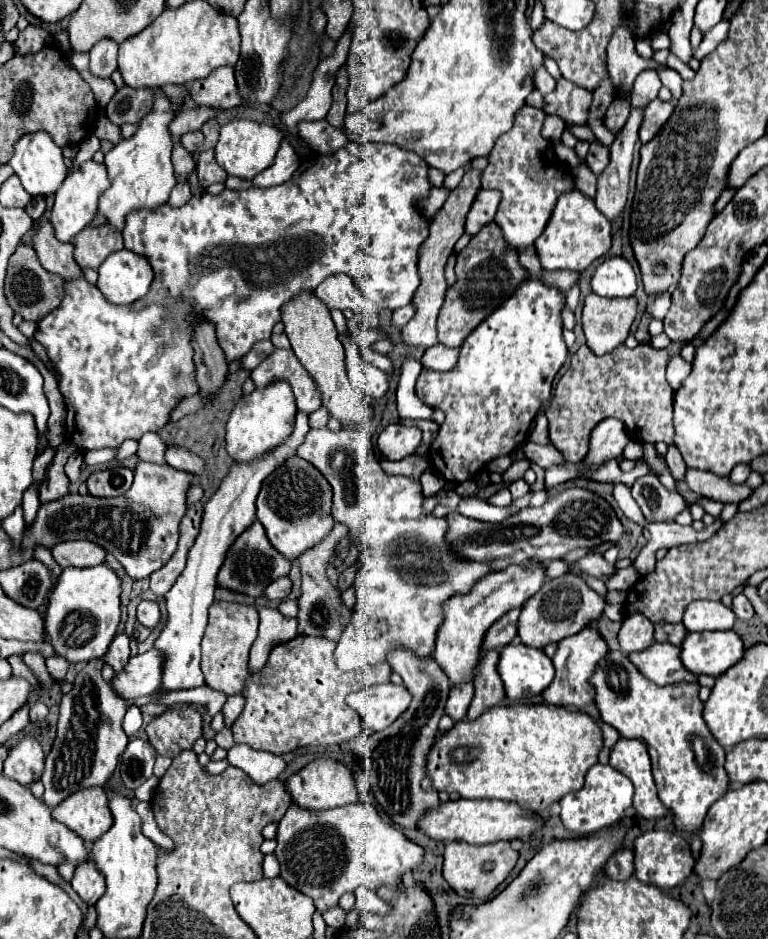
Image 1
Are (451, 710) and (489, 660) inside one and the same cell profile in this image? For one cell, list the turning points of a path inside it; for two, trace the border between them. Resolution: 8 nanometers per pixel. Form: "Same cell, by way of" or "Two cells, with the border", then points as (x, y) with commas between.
Two cells, with the border (465, 719), (468, 708), (470, 707), (470, 702), (474, 697), (475, 688), (473, 683)

